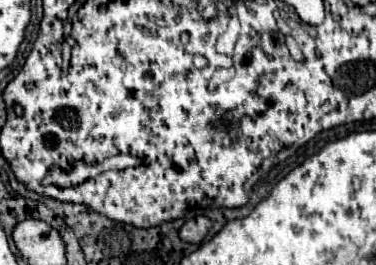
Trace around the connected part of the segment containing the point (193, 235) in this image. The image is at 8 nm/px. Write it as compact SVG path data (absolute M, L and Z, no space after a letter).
M197 216L193 220L187 220L181 230L179 230L179 238L183 242L189 242L189 244L199 244L203 242L207 230L211 228L211 220L207 216Z

